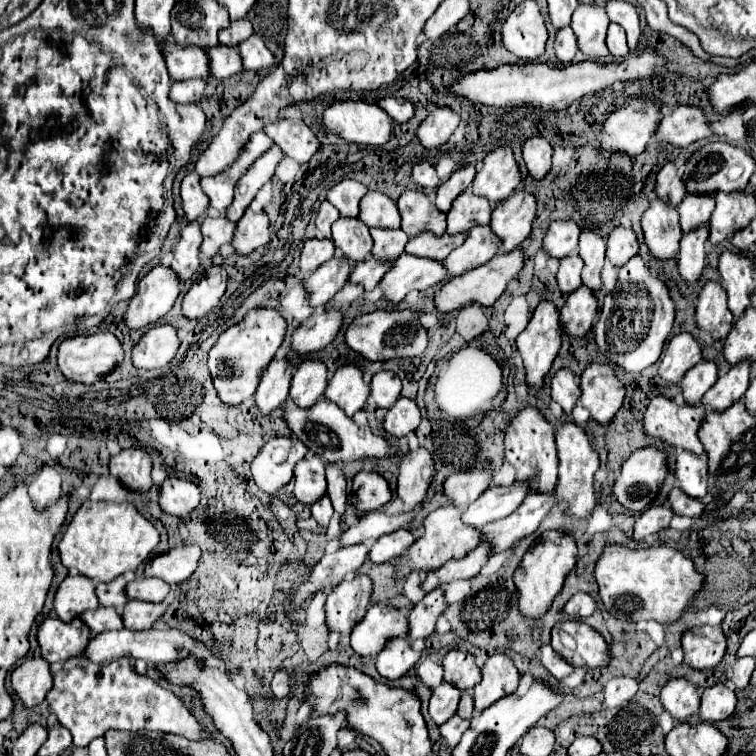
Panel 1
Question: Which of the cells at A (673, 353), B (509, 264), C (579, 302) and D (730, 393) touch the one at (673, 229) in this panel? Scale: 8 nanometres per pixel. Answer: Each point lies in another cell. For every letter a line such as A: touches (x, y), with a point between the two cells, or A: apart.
A: apart
B: apart
C: apart
D: apart

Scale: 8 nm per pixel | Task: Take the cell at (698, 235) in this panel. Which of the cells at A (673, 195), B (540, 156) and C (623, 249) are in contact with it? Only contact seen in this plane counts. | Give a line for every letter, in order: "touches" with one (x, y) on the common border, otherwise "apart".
A: apart
B: apart
C: apart

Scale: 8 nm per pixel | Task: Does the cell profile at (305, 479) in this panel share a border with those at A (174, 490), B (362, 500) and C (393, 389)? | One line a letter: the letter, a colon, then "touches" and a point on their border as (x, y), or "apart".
A: apart
B: apart
C: apart

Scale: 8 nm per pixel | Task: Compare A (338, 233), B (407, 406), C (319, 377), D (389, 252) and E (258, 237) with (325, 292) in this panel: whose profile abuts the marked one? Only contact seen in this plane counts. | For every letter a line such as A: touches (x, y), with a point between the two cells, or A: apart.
A: touches (345, 258)
B: apart
C: apart
D: apart
E: apart

